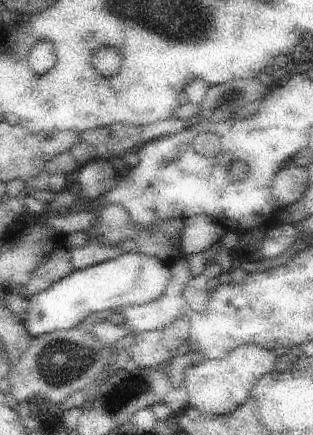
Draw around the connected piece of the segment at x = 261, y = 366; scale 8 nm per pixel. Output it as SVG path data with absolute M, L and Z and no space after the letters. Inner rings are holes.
M257 344L240 345L226 358L210 359L203 364L190 364L184 370L183 386L188 392L188 405L208 414L234 412L244 404L258 381L266 374L274 372L279 356L274 349L264 348Z

